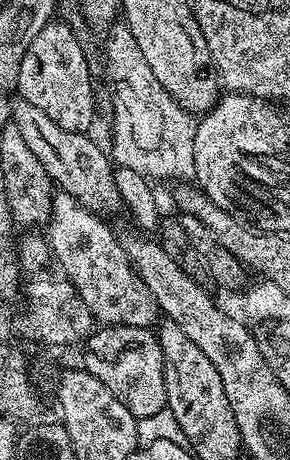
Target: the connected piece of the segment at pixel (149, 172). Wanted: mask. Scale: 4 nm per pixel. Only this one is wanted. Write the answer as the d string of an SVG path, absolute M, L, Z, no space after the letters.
M123 23L113 24L111 26L110 32L112 32L112 34L110 34L108 37L108 58L106 58L104 61L104 69L106 72L108 72L108 89L110 92L112 92L112 129L113 129L113 133L112 133L112 149L110 148L111 160L113 162L115 162L115 164L117 166L119 166L119 168L129 169L130 171L136 171L138 173L138 175L140 175L142 177L149 178L153 182L156 182L156 181L176 181L175 183L191 182L193 180L193 178L195 178L195 175L196 175L196 172L194 171L194 135L196 134L197 122L194 120L193 114L187 113L184 110L184 108L182 108L180 106L180 104L177 103L177 101L174 98L172 98L171 95L167 91L164 90L164 88L162 87L162 83L158 83L158 79L154 79L154 71L150 71L150 63L146 63L146 59L142 59L142 51L138 51L136 48L132 47L132 48L129 48L128 57L124 57L124 41L125 41L125 45L126 45L126 38L128 37L127 25L125 25Z

